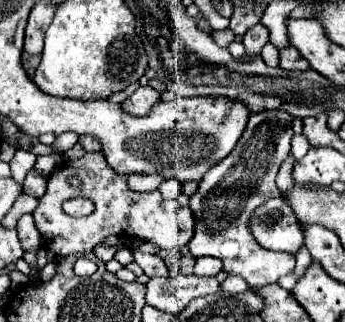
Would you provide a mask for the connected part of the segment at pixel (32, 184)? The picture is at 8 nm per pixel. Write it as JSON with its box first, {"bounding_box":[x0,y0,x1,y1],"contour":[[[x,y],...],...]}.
{"bounding_box":[24,169,46,198],"contour":[[[34,169],[26,175],[24,179],[24,191],[26,194],[36,198],[42,197],[46,191],[46,177],[42,177],[40,173],[36,173]]]}

